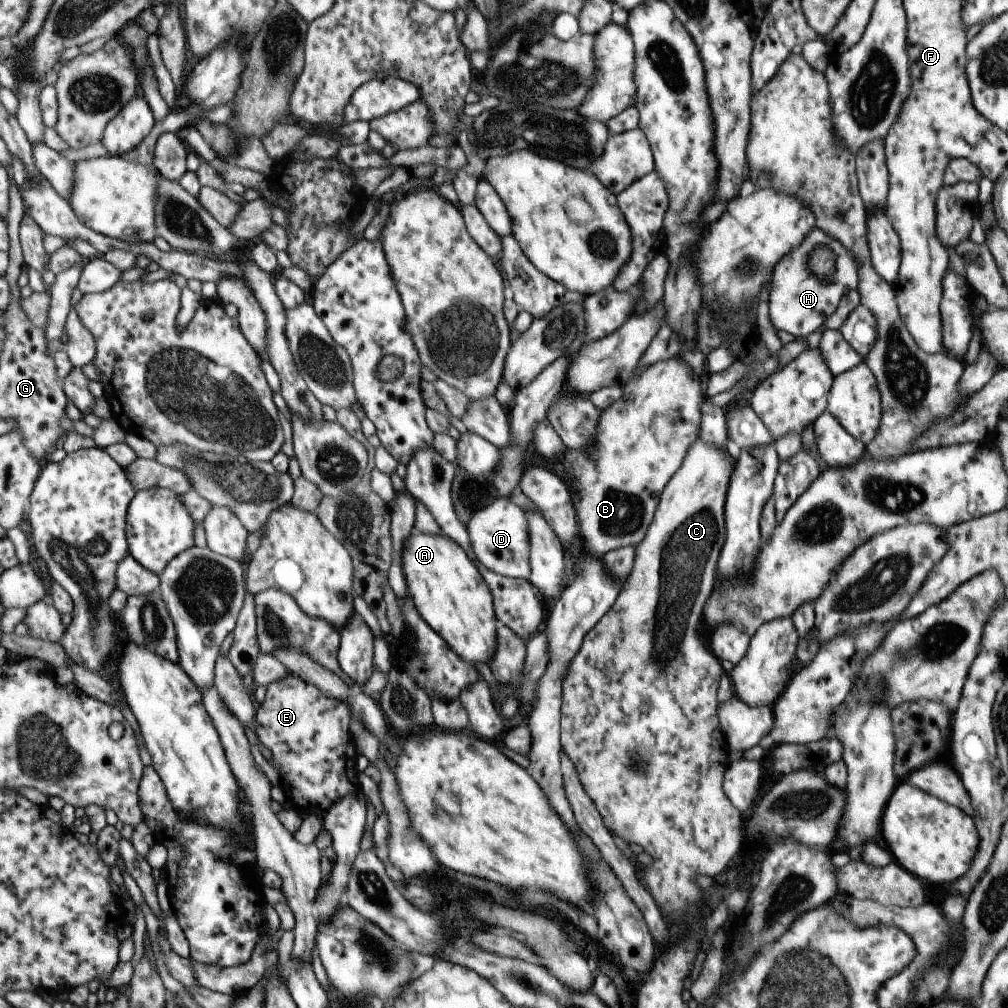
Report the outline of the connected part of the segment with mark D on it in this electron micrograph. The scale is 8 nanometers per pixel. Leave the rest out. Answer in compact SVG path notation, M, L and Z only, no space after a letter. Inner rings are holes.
M497 497L485 508L474 512L466 524L473 558L485 569L512 579L526 579L528 563L528 522L521 507L508 497Z

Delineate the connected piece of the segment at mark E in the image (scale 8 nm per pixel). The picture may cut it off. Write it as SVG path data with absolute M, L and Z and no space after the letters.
M287 673L283 678L265 686L264 700L256 706L253 730L261 746L269 750L270 765L280 775L279 785L290 808L303 818L306 814L323 814L339 799L355 795L358 770L355 768L357 750L348 731L349 710L345 701L328 697L316 686Z

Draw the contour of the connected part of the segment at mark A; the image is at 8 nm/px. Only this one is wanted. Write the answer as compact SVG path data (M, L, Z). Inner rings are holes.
M416 527L403 541L400 567L407 596L418 615L434 630L462 661L488 662L496 648L496 629L490 590L474 562L455 541L424 533Z

